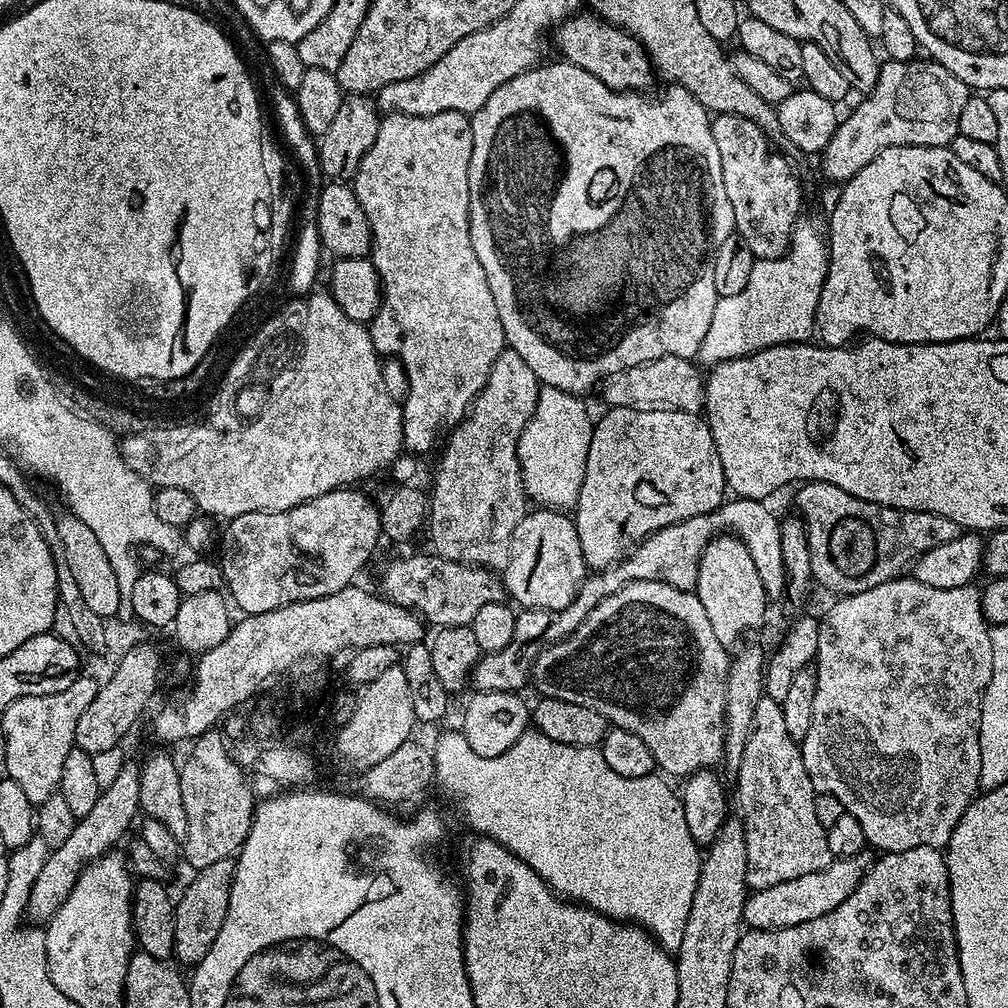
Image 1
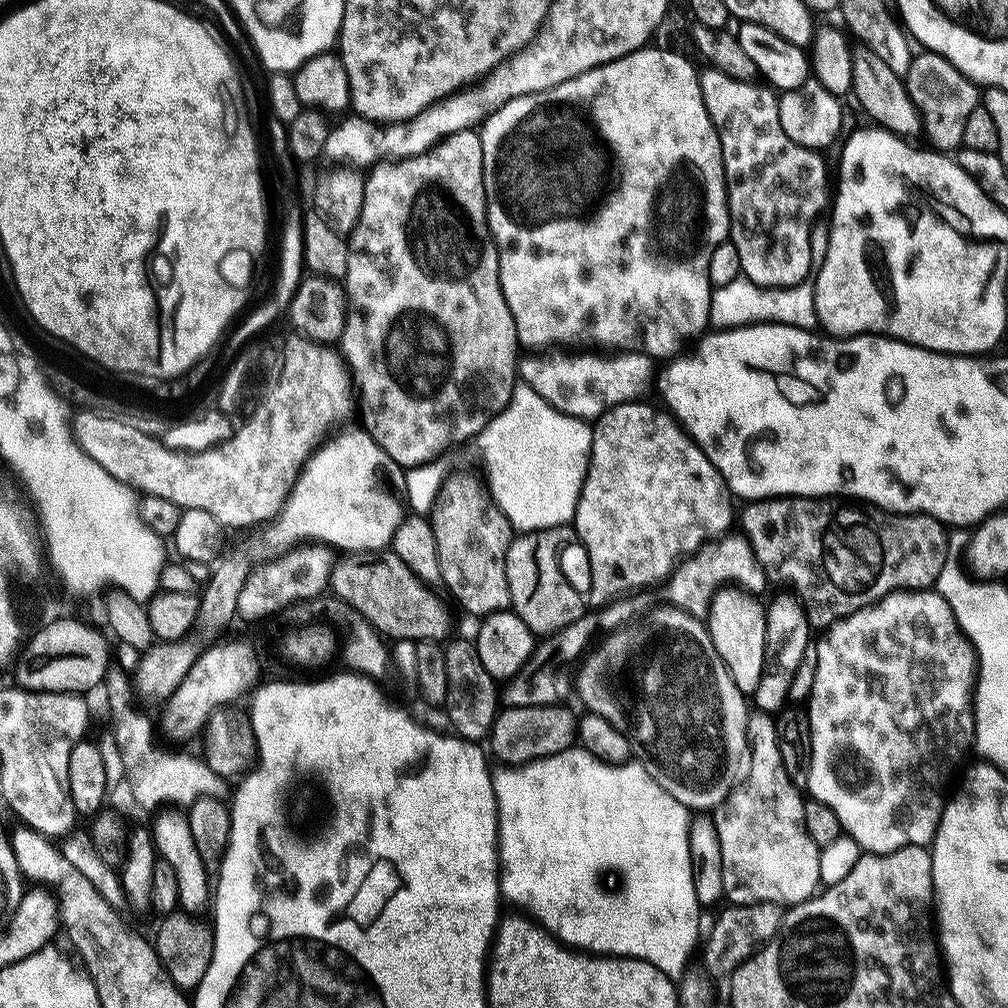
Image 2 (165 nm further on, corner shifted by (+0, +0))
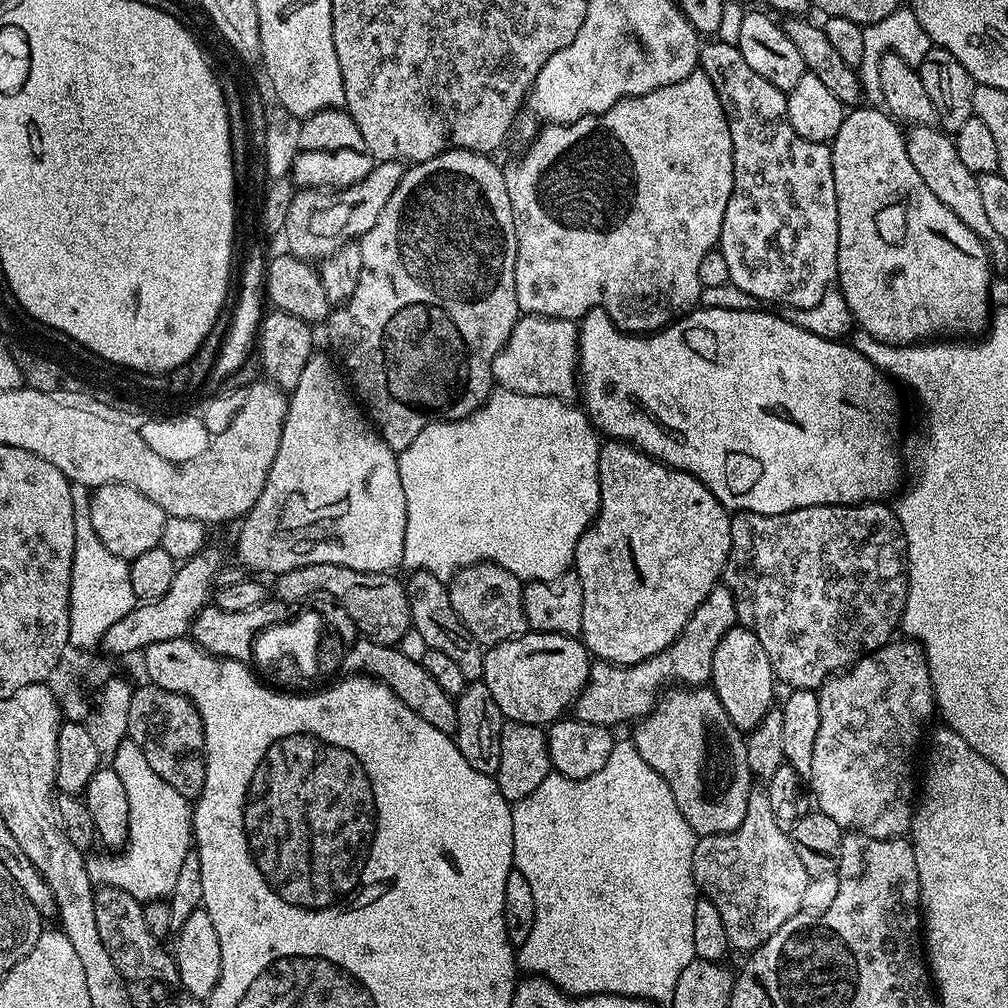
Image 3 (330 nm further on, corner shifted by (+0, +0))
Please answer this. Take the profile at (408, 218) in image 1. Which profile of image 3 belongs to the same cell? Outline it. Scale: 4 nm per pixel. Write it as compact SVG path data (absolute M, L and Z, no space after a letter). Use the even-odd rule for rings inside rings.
M449 148L447 152L438 154L429 160L422 160L413 163L411 167L405 171L401 181L398 182L397 189L394 194L390 195L389 202L386 203L386 208L382 210L382 214L378 216L377 222L374 223L372 229L365 233L358 240L360 246L360 253L362 254L363 273L360 277L360 284L354 290L352 297L348 299L347 304L337 307L331 313L330 325L332 324L332 344L340 351L339 359L344 359L343 367L349 368L352 371L351 383L354 385L354 392L362 401L363 407L366 409L367 415L370 417L371 423L374 425L380 436L392 447L393 452L399 454L406 450L406 446L410 446L414 442L414 438L418 438L418 434L422 434L422 430L427 424L433 423L434 418L437 421L442 420L464 420L467 416L473 416L474 413L479 412L480 407L488 400L489 396L494 391L494 381L492 378L492 363L497 354L502 350L502 346L506 346L506 342L510 338L510 334L514 330L516 321L520 319L522 313L518 306L518 294L516 293L516 283L514 282L514 270L516 269L516 235L514 234L514 214L510 210L510 194L506 194L506 178L504 177L504 168L501 165L496 165L492 161L491 155L482 152L472 152L468 148Z

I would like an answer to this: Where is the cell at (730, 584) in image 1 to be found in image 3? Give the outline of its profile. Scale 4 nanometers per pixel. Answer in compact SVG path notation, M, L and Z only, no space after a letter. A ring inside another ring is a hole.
M734 626L724 635L722 642L718 642L710 679L710 687L718 694L722 706L726 706L726 714L730 714L730 722L734 722L734 726L745 734L756 728L764 715L774 707L774 673L770 658L766 650L762 650L762 642L758 642L748 628Z

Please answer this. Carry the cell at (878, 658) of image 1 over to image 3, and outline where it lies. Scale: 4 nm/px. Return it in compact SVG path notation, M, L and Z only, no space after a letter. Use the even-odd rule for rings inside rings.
M911 638L893 639L879 650L861 655L851 666L829 675L820 685L818 695L820 721L810 783L820 803L819 811L830 814L845 830L883 840L903 837L911 829L914 811L912 751L920 736L920 723L936 708L924 649Z

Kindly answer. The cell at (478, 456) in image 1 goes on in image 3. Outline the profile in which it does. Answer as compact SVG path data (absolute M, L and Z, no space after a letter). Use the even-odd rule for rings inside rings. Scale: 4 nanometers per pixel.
M481 562L462 568L448 584L450 602L458 610L458 618L476 637L482 646L500 644L529 631L527 614L524 612L525 585L510 570L495 562Z

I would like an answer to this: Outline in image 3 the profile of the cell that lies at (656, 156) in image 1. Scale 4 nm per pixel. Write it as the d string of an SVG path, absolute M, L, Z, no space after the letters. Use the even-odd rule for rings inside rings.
M697 70L688 75L686 80L680 80L676 84L655 88L641 96L628 96L610 106L610 110L594 116L583 116L573 124L545 123L543 127L544 129L533 138L532 145L525 150L524 157L517 164L504 168L506 194L510 194L510 210L514 214L514 282L521 313L529 316L553 316L556 320L576 322L591 308L602 308L620 331L629 334L651 334L667 328L681 314L693 311L702 291L698 282L698 266L702 263L702 257L711 248L717 247L722 218L726 214L726 202L730 202L734 182L730 126L727 125L722 102L719 101L706 73Z

